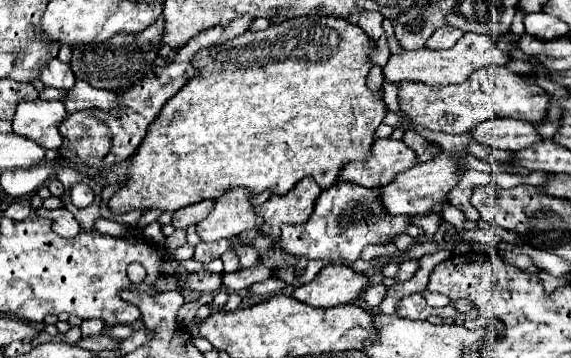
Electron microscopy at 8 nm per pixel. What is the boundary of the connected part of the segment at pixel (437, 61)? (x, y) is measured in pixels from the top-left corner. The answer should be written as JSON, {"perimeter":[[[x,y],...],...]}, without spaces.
{"perimeter":[[[465,33],[451,49],[421,47],[417,51],[403,51],[399,55],[391,55],[387,65],[383,67],[383,73],[389,81],[395,81],[395,83],[413,81],[413,83],[425,83],[425,85],[447,85],[447,83],[467,81],[469,75],[481,67],[487,67],[487,65],[505,67],[509,65],[509,61],[511,57],[495,45],[491,35]]]}

